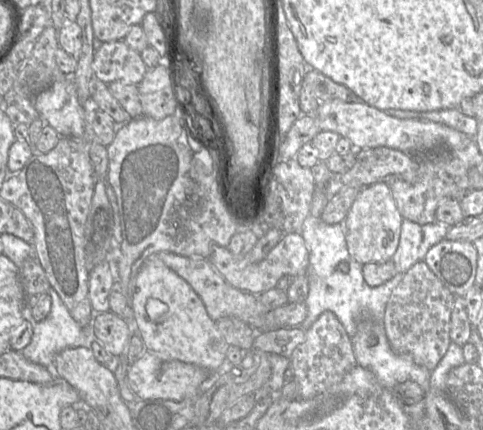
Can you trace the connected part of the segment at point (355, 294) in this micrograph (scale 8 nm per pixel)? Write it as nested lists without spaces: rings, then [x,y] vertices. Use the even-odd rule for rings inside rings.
[[[320,161],[312,170],[315,189],[310,214],[305,219],[300,231],[309,253],[309,292],[304,302],[307,307],[307,316],[298,327],[306,331],[321,313],[331,311],[341,322],[351,339],[361,321],[372,319],[383,322],[387,301],[393,289],[403,279],[404,273],[397,273],[392,279],[377,287],[371,287],[365,282],[362,274],[363,265],[356,262],[347,250],[343,223],[329,225],[321,219],[321,213],[328,202],[325,187],[333,174],[325,162]],[[341,262],[349,265],[347,273],[338,270],[338,264]]]

